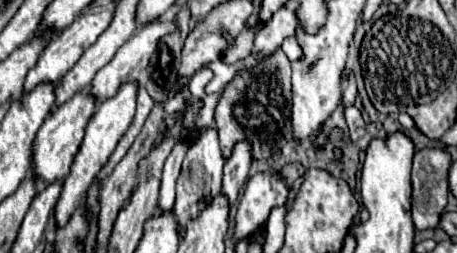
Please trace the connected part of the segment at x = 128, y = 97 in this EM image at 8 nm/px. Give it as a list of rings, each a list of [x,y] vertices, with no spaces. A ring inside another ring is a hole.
[[[126,82],[118,88],[116,96],[106,98],[104,102],[98,104],[94,118],[90,120],[90,126],[86,128],[86,142],[82,142],[82,150],[78,150],[78,158],[74,158],[74,170],[64,180],[64,188],[62,188],[58,206],[56,206],[56,224],[58,226],[64,226],[70,220],[72,212],[78,208],[78,204],[84,198],[86,190],[90,188],[92,180],[98,176],[102,166],[108,162],[110,154],[116,150],[120,138],[124,136],[124,132],[132,124],[134,114],[136,114],[136,96],[138,96],[138,84]]]

